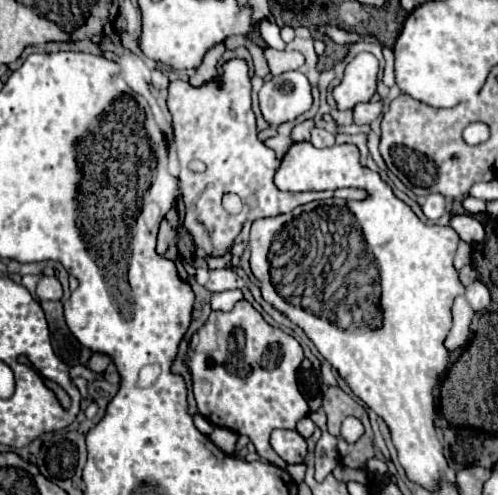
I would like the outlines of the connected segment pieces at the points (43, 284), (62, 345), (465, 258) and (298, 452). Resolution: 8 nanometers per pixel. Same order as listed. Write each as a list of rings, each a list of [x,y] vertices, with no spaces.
[[[41,276],[39,284],[37,284],[37,296],[39,296],[39,300],[61,300],[63,288],[57,278]]]
[[[41,302],[41,308],[45,312],[49,330],[51,330],[51,344],[55,354],[69,366],[75,364],[87,364],[91,358],[91,350],[83,344],[77,344],[77,338],[69,332],[65,318],[63,318],[63,304],[61,302]]]
[[[461,242],[457,248],[457,256],[455,256],[455,268],[461,270],[469,262],[471,262],[471,246],[467,242]]]
[[[273,430],[271,446],[287,464],[299,464],[307,456],[307,442],[297,430]]]

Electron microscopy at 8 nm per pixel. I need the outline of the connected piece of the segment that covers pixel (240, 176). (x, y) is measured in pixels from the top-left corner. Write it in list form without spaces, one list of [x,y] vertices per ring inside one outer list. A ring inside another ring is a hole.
[[[231,58],[223,62],[221,72],[217,78],[201,84],[201,86],[189,86],[185,80],[175,80],[169,84],[169,98],[167,98],[169,112],[173,116],[173,130],[175,130],[175,144],[177,144],[177,156],[181,164],[179,172],[179,184],[183,192],[183,200],[187,210],[197,212],[197,220],[207,228],[209,232],[209,244],[205,244],[205,252],[209,256],[221,256],[225,254],[227,248],[231,248],[233,238],[241,232],[243,222],[253,220],[255,214],[287,214],[293,208],[307,204],[311,200],[321,200],[321,198],[331,198],[339,196],[345,200],[361,200],[365,198],[363,190],[355,188],[343,188],[337,192],[281,192],[273,184],[273,174],[277,170],[277,158],[271,148],[267,148],[263,142],[259,142],[257,132],[255,132],[255,114],[251,110],[251,78],[249,78],[249,66],[247,60],[243,58]],[[193,162],[203,162],[205,170],[195,172]],[[223,192],[235,192],[241,202],[243,210],[239,214],[227,214],[221,206],[221,194]]]

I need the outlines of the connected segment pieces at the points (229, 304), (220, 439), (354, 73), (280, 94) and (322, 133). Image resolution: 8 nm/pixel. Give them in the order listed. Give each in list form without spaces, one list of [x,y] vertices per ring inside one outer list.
[[[225,290],[225,292],[217,292],[211,296],[211,308],[213,310],[223,310],[229,312],[239,300],[241,300],[241,290]]]
[[[215,426],[213,434],[209,436],[225,454],[233,454],[235,452],[235,444],[237,444],[237,434],[227,430],[227,428],[221,428],[221,426]]]
[[[361,52],[345,68],[345,78],[333,88],[333,98],[339,110],[351,110],[359,102],[369,102],[377,90],[377,58],[369,52]]]
[[[297,70],[273,76],[259,90],[261,114],[269,126],[279,126],[299,118],[311,108],[311,104],[311,84]]]
[[[313,128],[311,130],[311,140],[309,140],[315,148],[327,148],[335,144],[335,136],[323,128]]]

